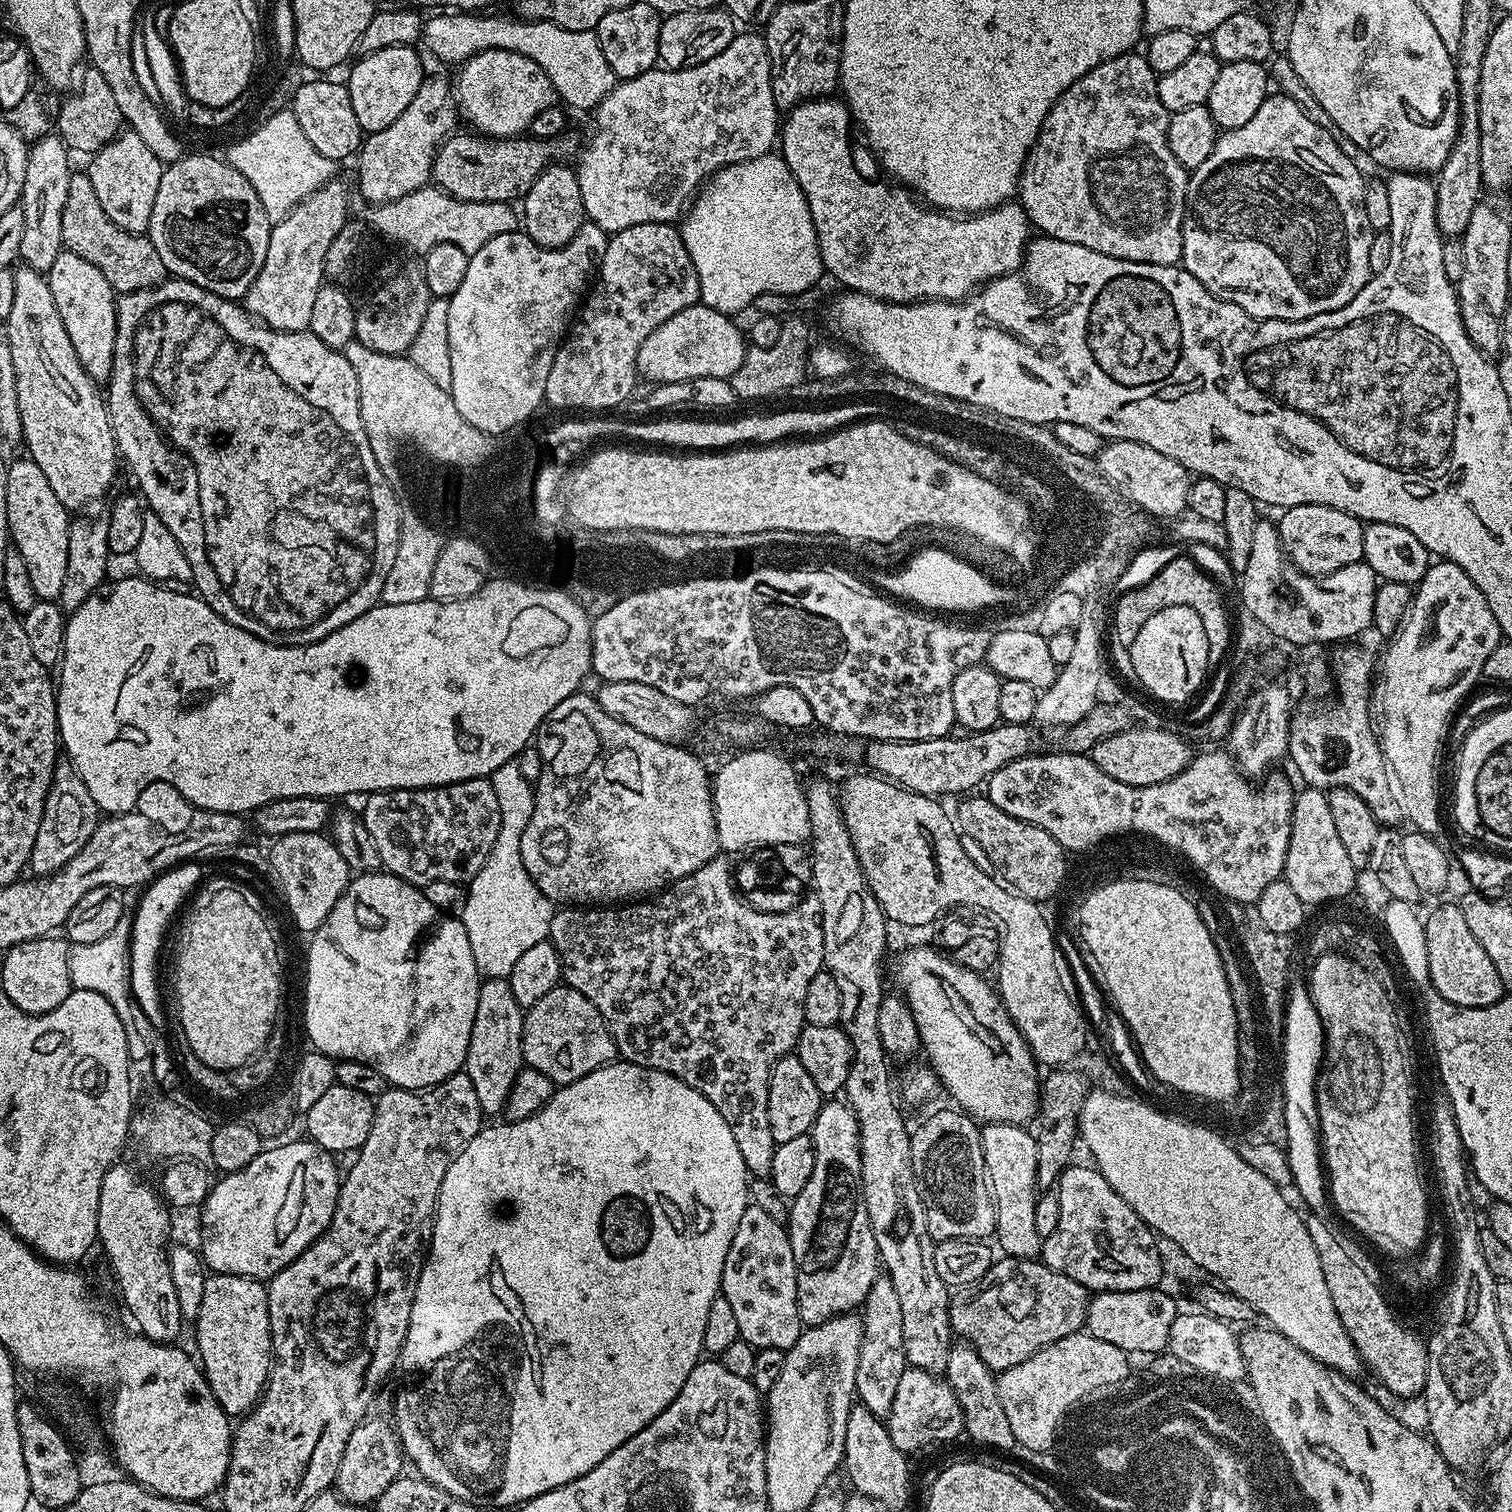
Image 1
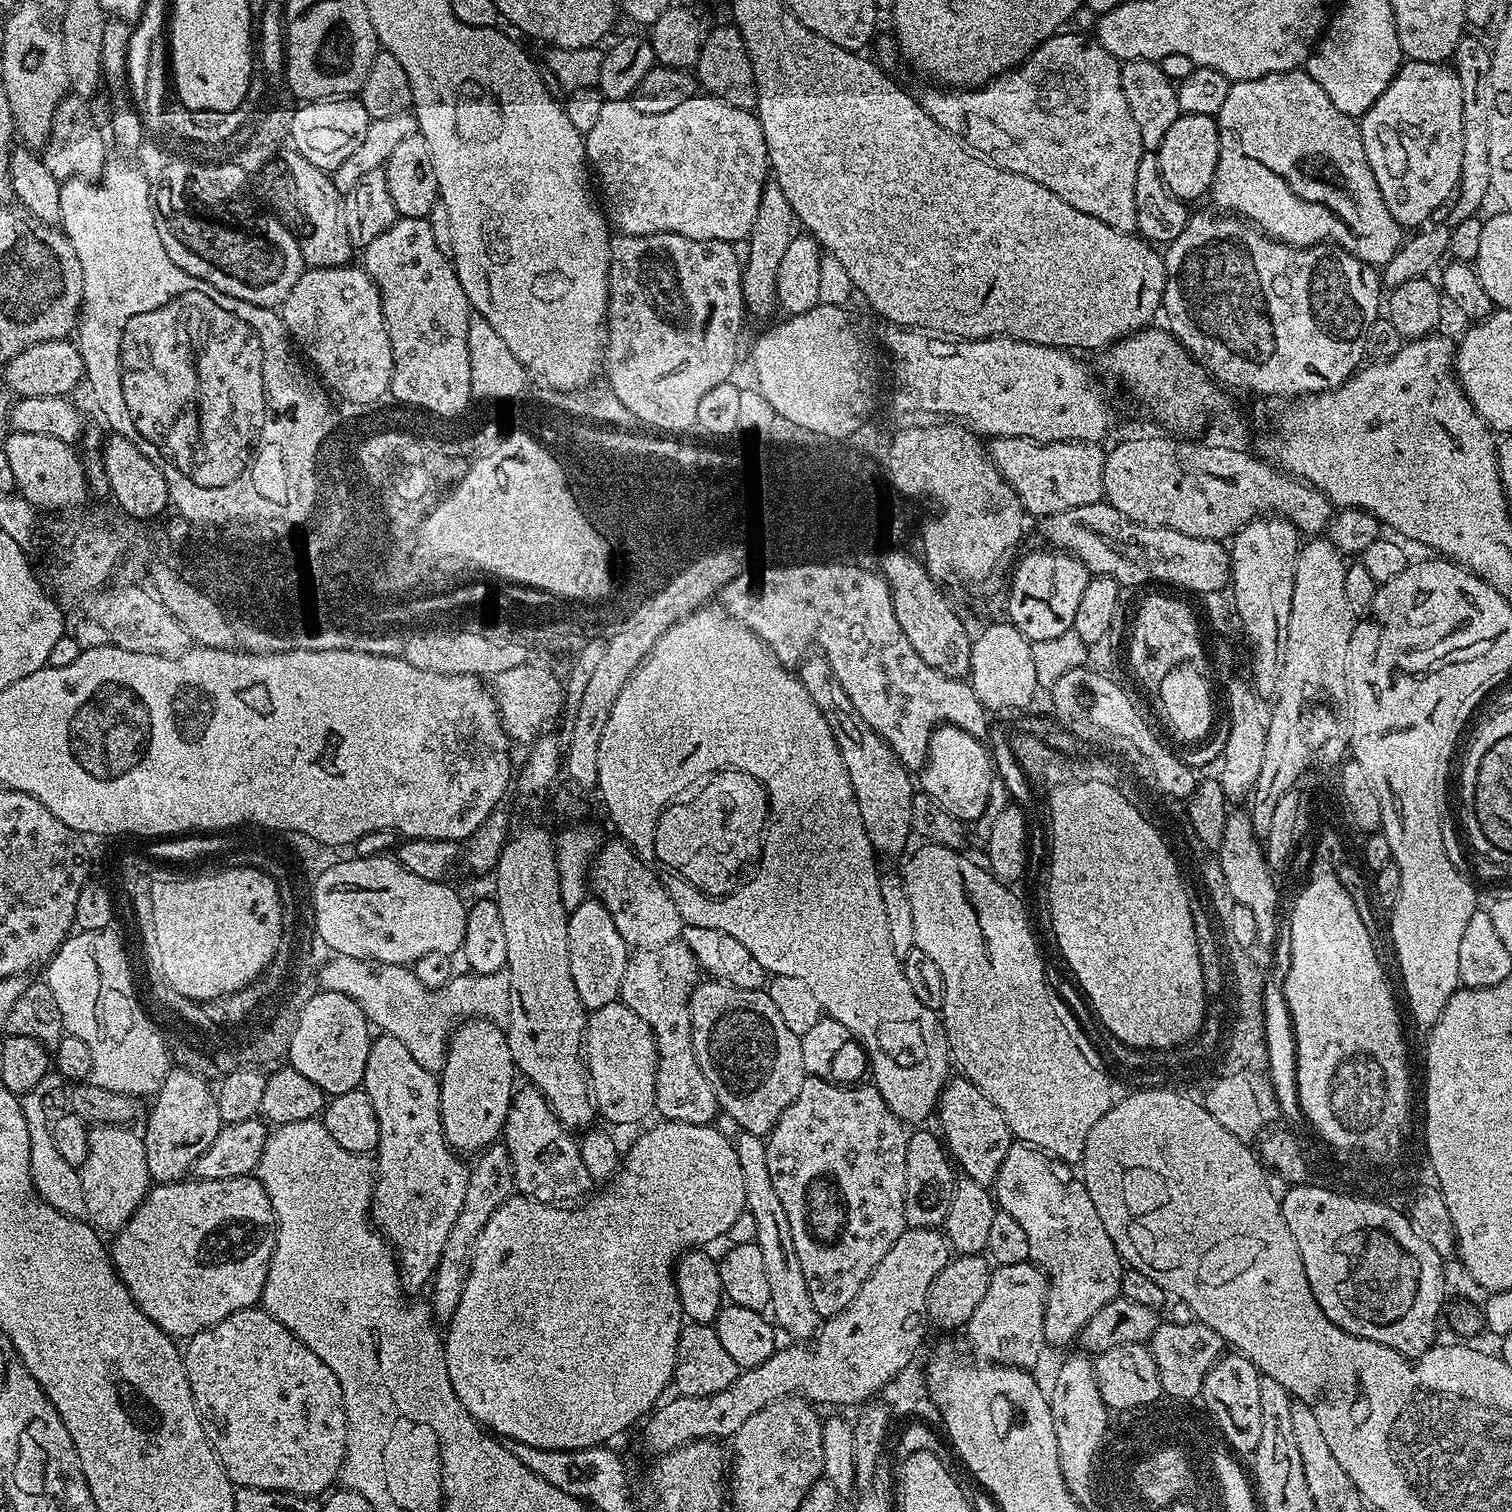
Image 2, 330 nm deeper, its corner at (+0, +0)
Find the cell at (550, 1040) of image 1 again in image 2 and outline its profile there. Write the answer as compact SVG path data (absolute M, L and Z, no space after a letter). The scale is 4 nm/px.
M619 1002L592 1008L584 1025L582 1059L595 1107L612 1124L636 1124L656 1106L656 1039L634 1010Z

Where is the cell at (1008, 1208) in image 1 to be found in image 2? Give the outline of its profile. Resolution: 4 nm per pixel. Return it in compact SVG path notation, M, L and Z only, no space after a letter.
M949 1079L940 1093L938 1116L940 1112L940 1124L944 1127L942 1139L959 1171L967 1179L992 1186L995 1185L1006 1154L1012 1149L1014 1137L1002 1110L994 1106L992 1099L984 1096L971 1080L959 1079Z

